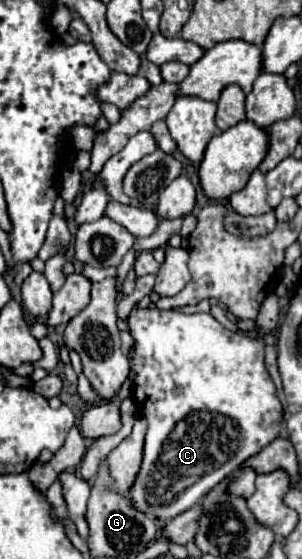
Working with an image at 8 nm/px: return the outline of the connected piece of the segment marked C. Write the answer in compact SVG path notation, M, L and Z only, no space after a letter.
M134 306L130 320L128 320L128 326L130 326L132 338L136 340L134 358L130 362L132 370L136 372L136 376L134 376L134 400L140 408L140 412L148 420L148 432L146 432L146 444L144 444L144 462L142 462L138 478L130 490L130 498L134 498L134 504L138 510L156 516L162 522L168 522L168 520L176 518L178 514L182 514L184 510L192 508L200 498L204 498L204 494L208 494L208 490L212 490L216 484L220 484L238 466L242 466L250 456L258 454L264 446L268 446L278 436L280 426L282 426L282 404L280 404L278 396L274 394L274 382L272 382L272 378L264 366L264 340L254 340L254 338L246 338L238 332L232 332L232 330L224 328L216 318L212 318L212 314L204 314L204 312L184 314L184 312L176 312L176 310L162 312L158 308L140 310L138 306Z

